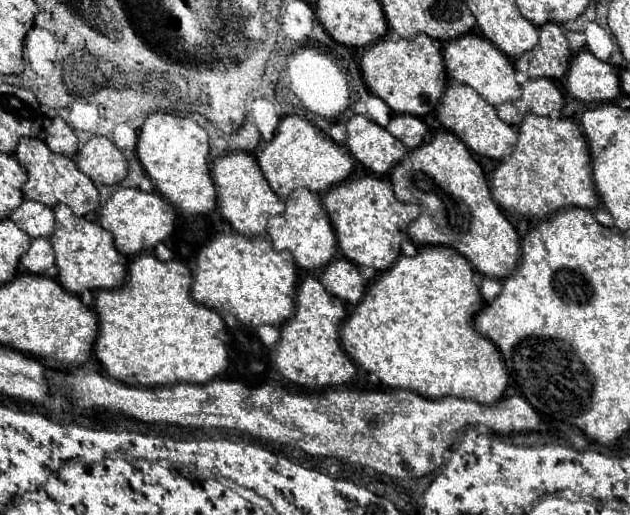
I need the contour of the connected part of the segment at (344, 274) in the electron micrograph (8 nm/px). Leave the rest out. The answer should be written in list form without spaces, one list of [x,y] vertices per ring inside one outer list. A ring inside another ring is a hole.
[[[340,257],[324,269],[320,282],[335,297],[347,303],[359,303],[365,293],[365,279],[353,261]]]

